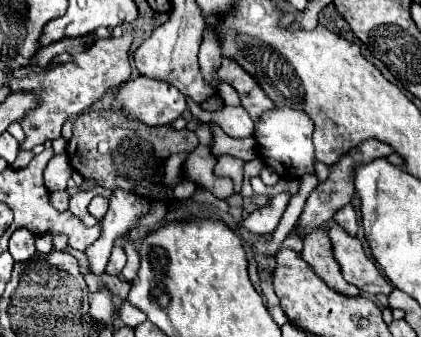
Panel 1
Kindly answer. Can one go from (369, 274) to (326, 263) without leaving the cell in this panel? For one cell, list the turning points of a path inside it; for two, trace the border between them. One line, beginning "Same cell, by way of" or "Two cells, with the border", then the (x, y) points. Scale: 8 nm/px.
Two cells, with the border (328, 224), (327, 229), (332, 241), (334, 258), (340, 264), (342, 276), (350, 284), (355, 284), (361, 293)

